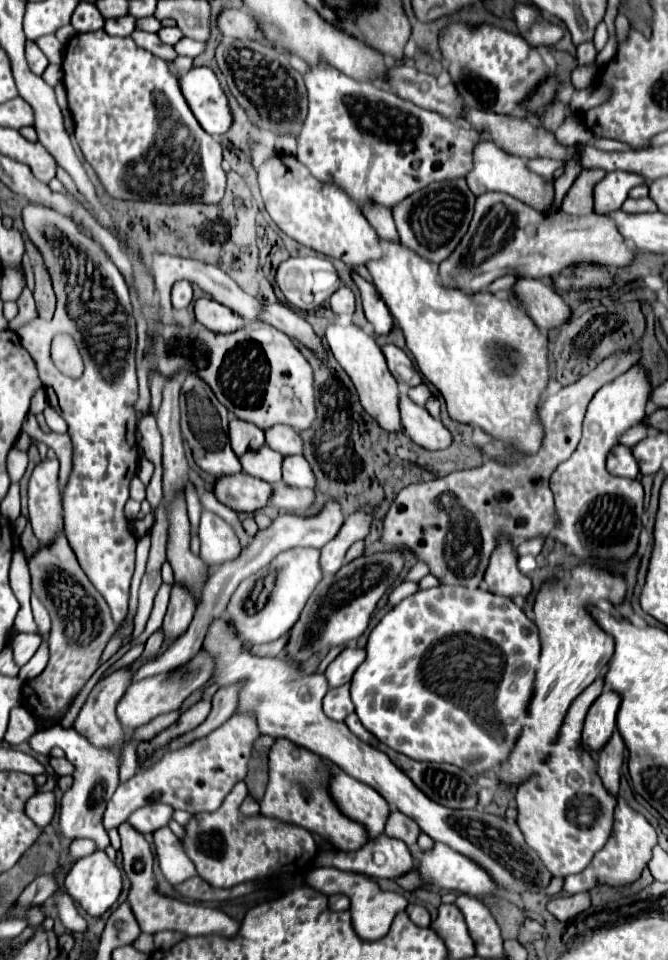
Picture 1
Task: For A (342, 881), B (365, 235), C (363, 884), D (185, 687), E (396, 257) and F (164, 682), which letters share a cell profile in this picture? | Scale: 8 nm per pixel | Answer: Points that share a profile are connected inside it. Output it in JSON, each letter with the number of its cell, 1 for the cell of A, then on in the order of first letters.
{"A":1,"B":2,"C":1,"D":3,"E":4,"F":3}

